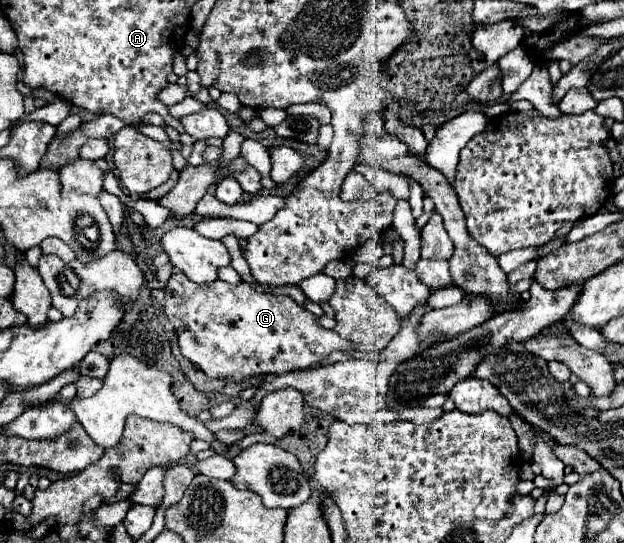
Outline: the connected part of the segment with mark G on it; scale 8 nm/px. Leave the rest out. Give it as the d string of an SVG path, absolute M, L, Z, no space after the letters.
M174 271L164 293L164 313L174 325L182 355L210 379L242 383L248 377L312 369L336 351L354 351L348 339L324 329L318 317L296 305L294 299L258 293L244 281L238 285L224 281L194 283L180 271Z

